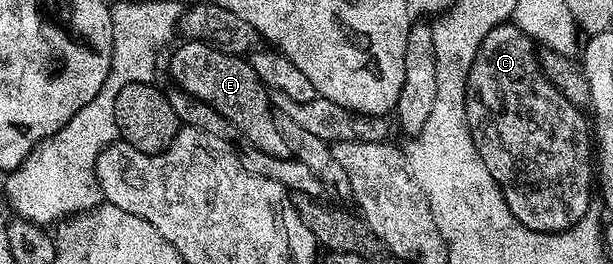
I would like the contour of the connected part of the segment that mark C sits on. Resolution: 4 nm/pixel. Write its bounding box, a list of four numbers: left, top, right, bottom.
[466,21,596,234]

